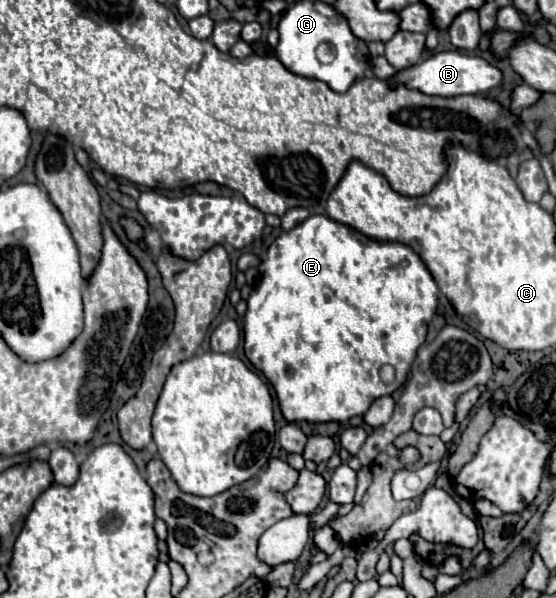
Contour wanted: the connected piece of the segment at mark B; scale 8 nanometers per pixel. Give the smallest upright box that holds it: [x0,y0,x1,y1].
[393,52,503,96]

